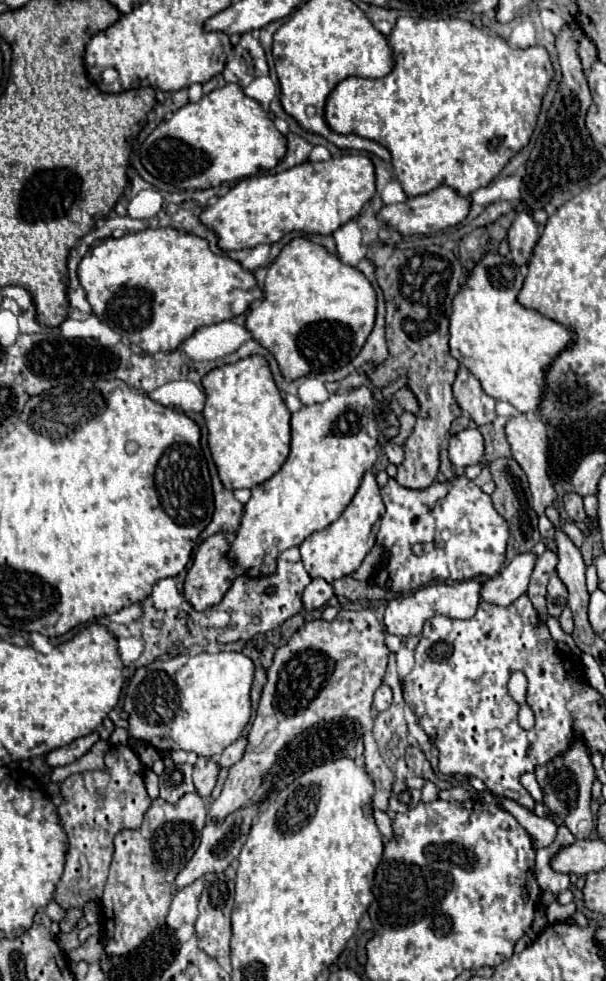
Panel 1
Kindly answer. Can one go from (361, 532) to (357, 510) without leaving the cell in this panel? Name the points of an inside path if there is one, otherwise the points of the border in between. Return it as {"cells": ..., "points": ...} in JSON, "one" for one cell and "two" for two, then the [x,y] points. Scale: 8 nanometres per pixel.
{"cells":"one","points":[[354,521]]}

